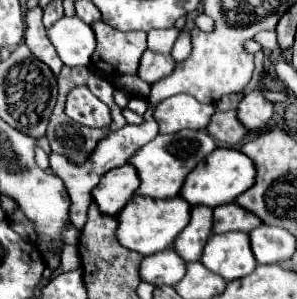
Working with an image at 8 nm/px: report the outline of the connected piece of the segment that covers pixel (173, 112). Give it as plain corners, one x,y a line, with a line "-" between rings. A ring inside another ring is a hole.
173,95
153,107
161,135
177,133
181,129
205,129
213,113
213,105
199,103
191,95

